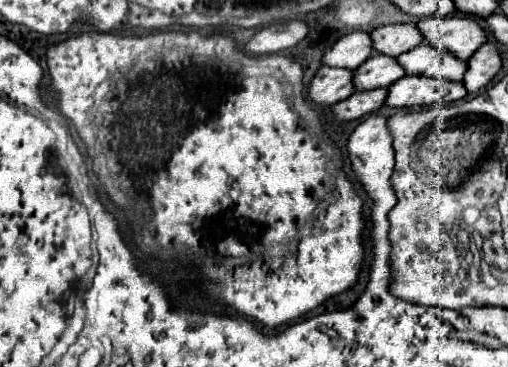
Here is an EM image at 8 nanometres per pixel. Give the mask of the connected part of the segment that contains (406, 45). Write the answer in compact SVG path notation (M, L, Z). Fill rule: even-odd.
M390 24L390 26L380 26L372 34L372 44L374 50L386 56L398 58L400 54L412 50L422 42L422 32L418 32L416 24Z

